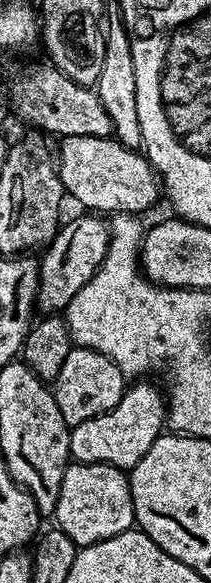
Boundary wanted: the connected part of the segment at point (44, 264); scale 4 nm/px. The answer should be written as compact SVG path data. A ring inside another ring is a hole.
M81 213L78 219L70 223L62 222L53 240L44 248L37 269L36 306L45 313L61 313L65 307L95 277L99 265L103 265L103 257L107 257L109 244L109 225L104 218L93 213Z

